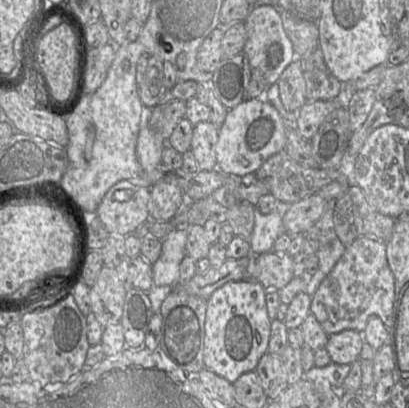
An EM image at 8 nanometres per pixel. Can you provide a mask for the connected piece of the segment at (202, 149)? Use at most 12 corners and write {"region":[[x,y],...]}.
{"region":[[210,120],[193,126],[190,150],[199,170],[217,169],[218,129]]}

